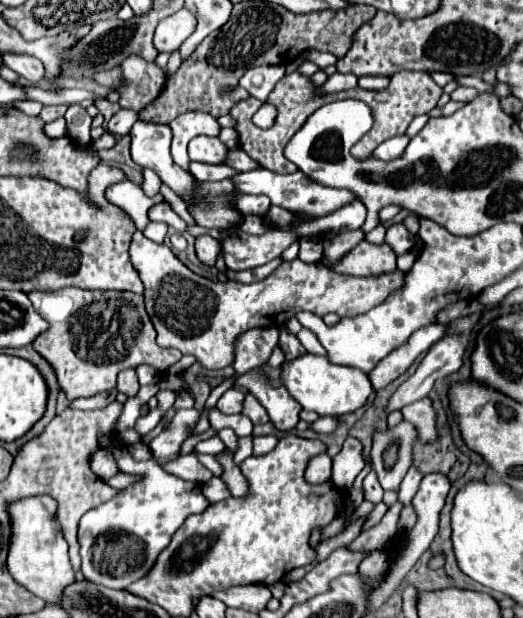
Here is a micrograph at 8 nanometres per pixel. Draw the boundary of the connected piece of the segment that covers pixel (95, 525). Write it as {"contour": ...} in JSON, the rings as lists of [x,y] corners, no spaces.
{"contour":[[[101,435],[99,445],[113,453],[121,473],[139,475],[143,479],[125,487],[107,503],[89,509],[81,517],[81,569],[87,581],[95,581],[111,589],[125,589],[151,571],[159,553],[169,545],[171,535],[183,525],[189,515],[203,513],[209,507],[209,501],[201,493],[199,483],[165,473],[154,457],[143,463],[135,461],[131,453],[121,447],[111,435]]]}

